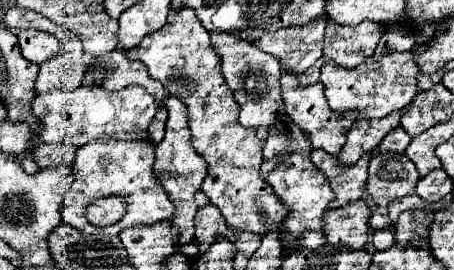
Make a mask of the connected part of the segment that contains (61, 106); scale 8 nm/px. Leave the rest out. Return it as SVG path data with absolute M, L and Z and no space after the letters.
M79 86L77 90L51 90L47 94L37 94L35 100L31 102L33 114L37 114L37 118L43 124L43 132L41 136L37 136L37 140L41 142L61 142L65 138L73 138L75 146L83 146L87 142L93 142L95 138L117 138L117 140L129 140L131 132L133 138L147 138L147 126L153 120L155 112L161 108L161 102L157 98L153 98L143 86L129 86L129 88L121 88L121 90L105 90L103 86Z

